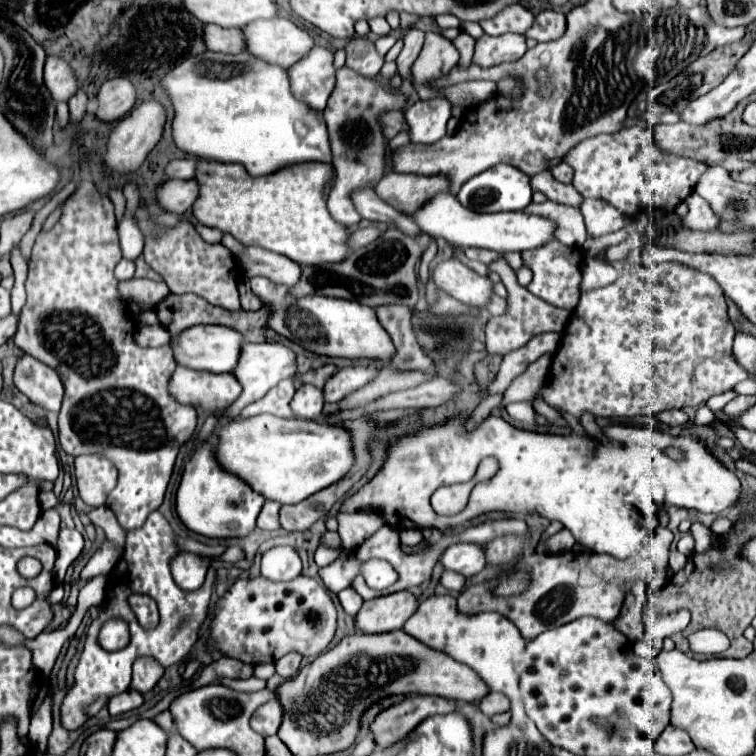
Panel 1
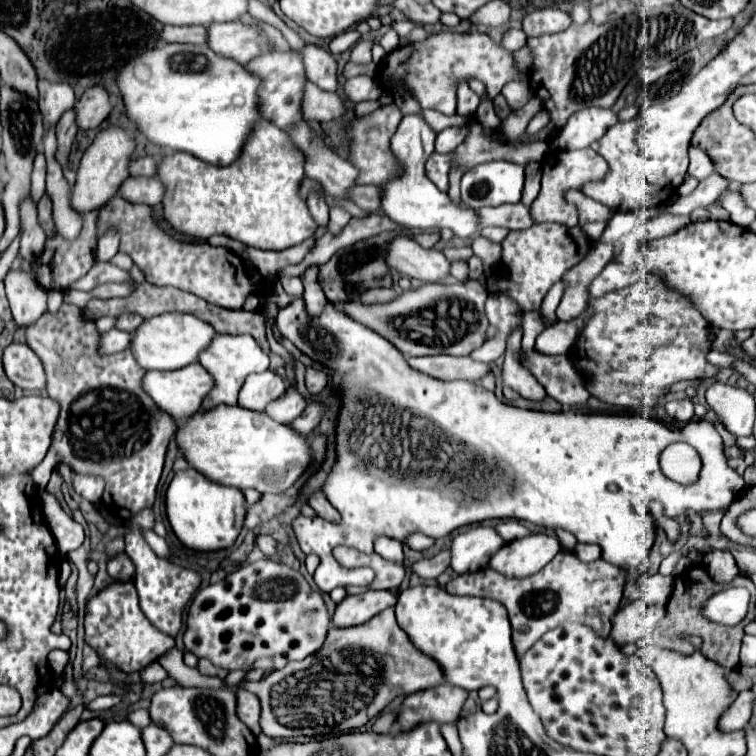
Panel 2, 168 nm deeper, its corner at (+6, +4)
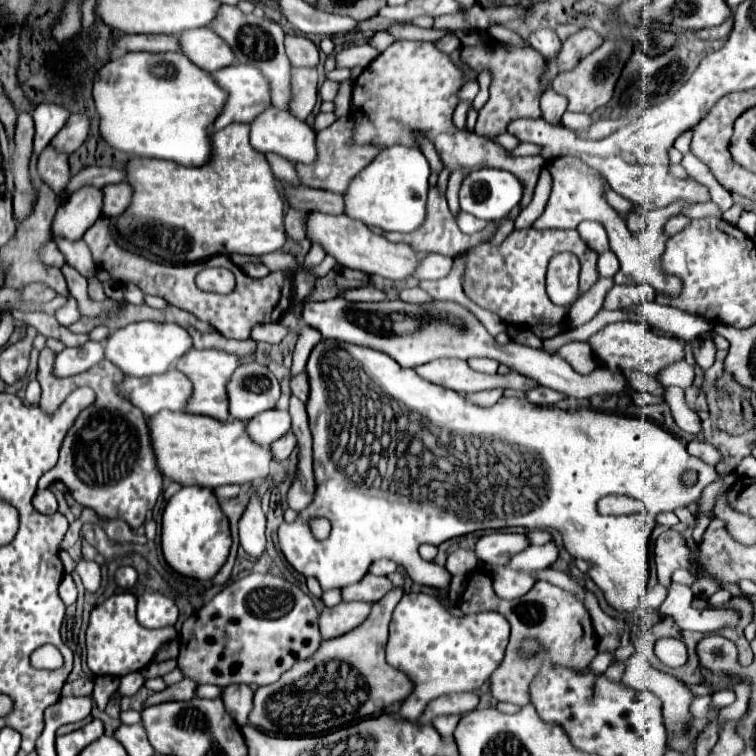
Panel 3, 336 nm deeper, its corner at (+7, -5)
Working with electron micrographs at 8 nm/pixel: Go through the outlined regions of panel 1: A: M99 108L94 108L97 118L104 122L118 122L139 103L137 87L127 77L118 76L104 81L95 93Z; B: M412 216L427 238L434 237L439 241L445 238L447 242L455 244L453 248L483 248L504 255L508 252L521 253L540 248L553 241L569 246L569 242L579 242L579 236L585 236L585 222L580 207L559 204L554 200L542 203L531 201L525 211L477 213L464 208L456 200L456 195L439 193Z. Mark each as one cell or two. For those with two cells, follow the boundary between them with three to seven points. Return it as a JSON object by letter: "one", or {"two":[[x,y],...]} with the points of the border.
{"A":"one","B":{"two":[[525,211],[553,219],[557,223],[555,235],[558,240]]}}

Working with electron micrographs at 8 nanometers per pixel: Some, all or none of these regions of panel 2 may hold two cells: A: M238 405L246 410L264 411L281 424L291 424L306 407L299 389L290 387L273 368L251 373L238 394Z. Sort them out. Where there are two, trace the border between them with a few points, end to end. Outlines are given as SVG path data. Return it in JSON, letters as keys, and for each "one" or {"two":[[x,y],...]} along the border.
{"A":{"two":[[288,385],[279,397],[273,399],[264,408],[264,411]]}}

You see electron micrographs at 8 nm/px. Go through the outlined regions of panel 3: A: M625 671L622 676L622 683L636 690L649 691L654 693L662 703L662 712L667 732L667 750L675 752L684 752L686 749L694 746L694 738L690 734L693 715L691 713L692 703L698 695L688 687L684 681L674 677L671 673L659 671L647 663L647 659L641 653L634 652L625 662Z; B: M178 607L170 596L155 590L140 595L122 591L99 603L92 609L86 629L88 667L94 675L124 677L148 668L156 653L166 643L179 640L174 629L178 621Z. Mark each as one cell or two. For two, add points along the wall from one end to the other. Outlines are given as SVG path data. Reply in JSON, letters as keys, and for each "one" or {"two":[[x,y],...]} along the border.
{"A":"one","B":{"two":[[137,595],[136,619],[141,624],[148,628],[173,626]]}}

